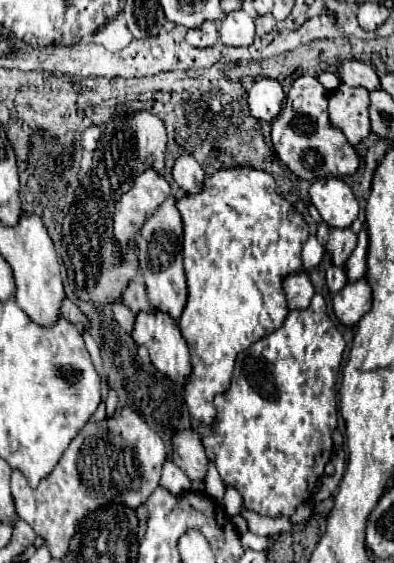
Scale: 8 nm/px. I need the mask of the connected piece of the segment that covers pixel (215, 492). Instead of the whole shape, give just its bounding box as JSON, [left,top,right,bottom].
[205,463,225,503]

